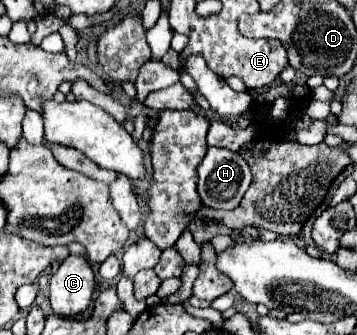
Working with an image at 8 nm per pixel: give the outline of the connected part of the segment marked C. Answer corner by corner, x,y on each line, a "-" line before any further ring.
68,255
60,267
50,275
48,299
58,317
74,319
84,313
96,289
94,271
86,257

